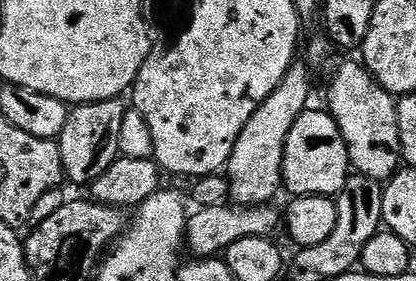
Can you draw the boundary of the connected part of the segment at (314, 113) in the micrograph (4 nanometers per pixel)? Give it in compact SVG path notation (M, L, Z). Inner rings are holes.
M310 108L301 113L299 120L295 120L295 128L291 128L291 136L287 136L281 177L284 189L298 198L336 196L351 177L347 144L333 115L321 110Z

